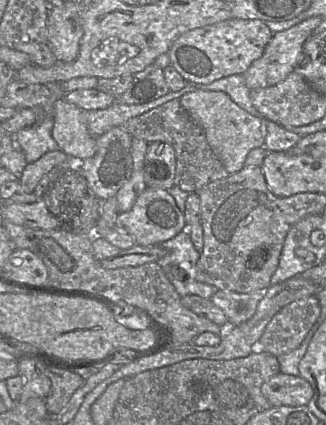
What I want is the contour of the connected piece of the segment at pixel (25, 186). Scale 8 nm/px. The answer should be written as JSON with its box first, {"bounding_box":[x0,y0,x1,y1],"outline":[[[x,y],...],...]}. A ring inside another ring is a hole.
{"bounding_box":[19,149,73,193],"outline":[[[61,149],[45,153],[32,163],[28,163],[19,179],[19,193],[32,193],[40,179],[55,166],[72,167],[73,161]]]}

